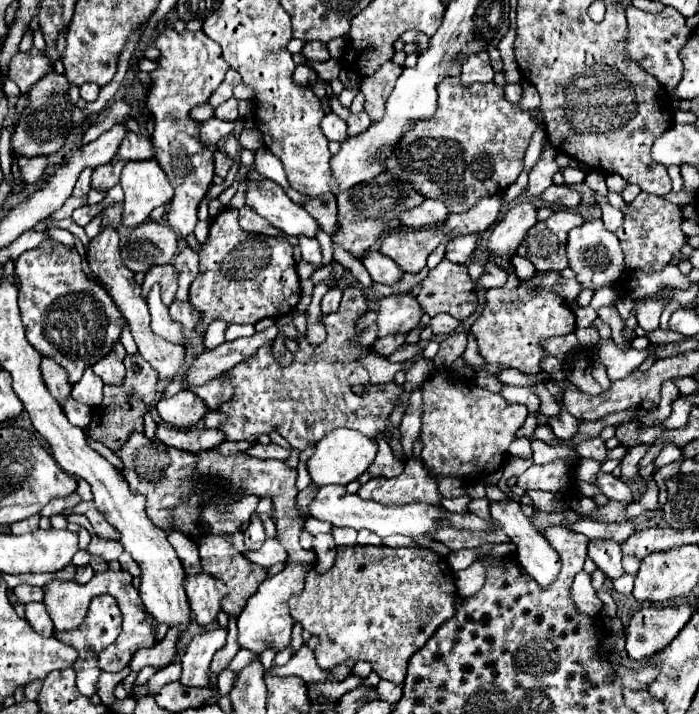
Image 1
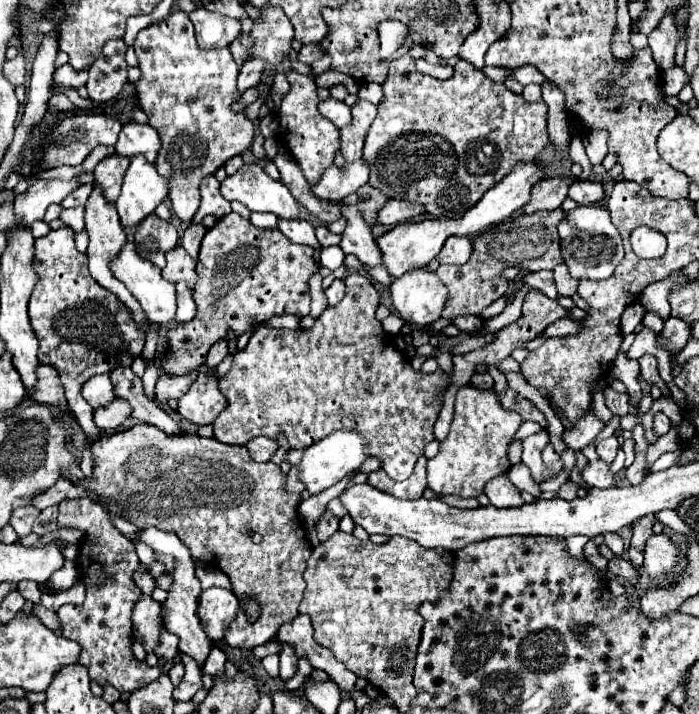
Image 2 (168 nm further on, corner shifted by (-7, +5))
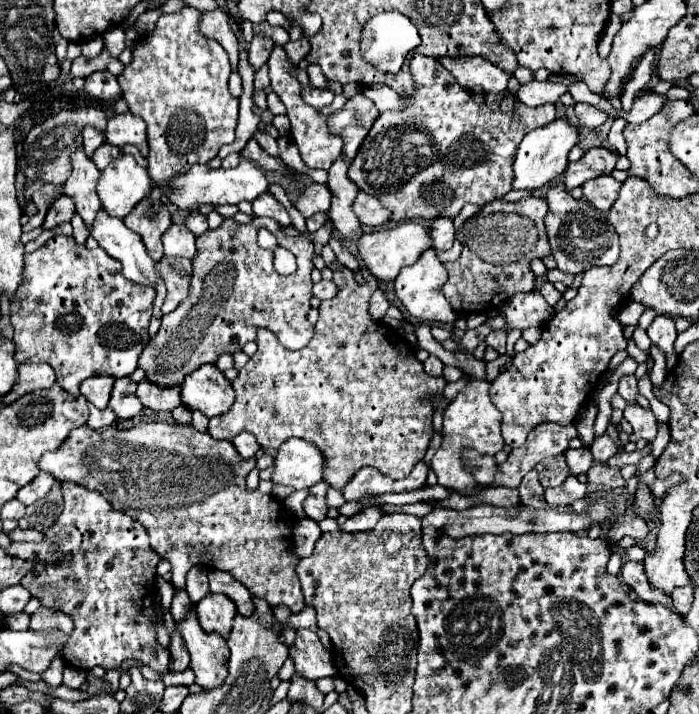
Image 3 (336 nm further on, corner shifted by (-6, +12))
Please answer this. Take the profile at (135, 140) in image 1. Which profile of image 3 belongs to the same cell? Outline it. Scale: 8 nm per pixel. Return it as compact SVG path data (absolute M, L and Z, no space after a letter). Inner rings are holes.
M116 114L110 118L110 124L104 132L106 142L114 146L134 144L148 158L148 140L146 140L146 122L134 114Z

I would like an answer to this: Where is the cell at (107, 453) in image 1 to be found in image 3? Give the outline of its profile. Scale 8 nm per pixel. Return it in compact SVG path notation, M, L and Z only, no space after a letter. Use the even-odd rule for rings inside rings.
M58 234L46 246L26 254L26 284L22 284L22 300L10 304L16 362L46 362L56 372L56 382L70 394L80 396L80 382L96 376L130 376L142 350L146 348L148 324L152 318L152 300L156 292L152 288L134 284L122 276L118 260L106 256L102 248L88 250L76 244L72 236Z

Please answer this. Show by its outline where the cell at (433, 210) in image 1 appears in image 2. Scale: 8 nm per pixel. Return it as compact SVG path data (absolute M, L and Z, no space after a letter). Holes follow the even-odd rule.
M393 199L393 201L387 201L387 205L383 205L383 209L379 211L377 223L393 227L397 223L405 223L405 221L411 221L413 217L421 217L421 215L425 215L421 205Z

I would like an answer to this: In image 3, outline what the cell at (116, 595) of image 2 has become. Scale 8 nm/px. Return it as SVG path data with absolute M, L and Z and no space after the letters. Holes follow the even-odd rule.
M62 482L64 496L64 512L60 518L44 532L48 536L46 542L14 542L6 548L8 554L18 558L38 558L46 560L46 566L32 568L24 578L22 586L30 588L30 594L36 596L42 606L60 610L74 620L74 632L70 634L68 646L62 652L62 658L82 670L102 666L104 670L118 670L122 662L136 660L154 672L166 672L170 662L170 654L162 646L156 644L156 634L150 626L154 616L154 594L156 594L156 564L160 556L150 548L146 530L138 520L116 512L102 500L100 492L86 492L86 488L70 482ZM50 542L56 542L58 548L52 548ZM168 656L168 658L166 658Z

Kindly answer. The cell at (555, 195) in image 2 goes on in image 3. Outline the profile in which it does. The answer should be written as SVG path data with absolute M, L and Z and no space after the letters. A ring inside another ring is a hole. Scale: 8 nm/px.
M598 146L588 150L578 162L568 162L562 174L562 184L566 186L566 192L570 192L576 186L582 186L590 178L610 174L616 166L616 160L618 160L616 152Z

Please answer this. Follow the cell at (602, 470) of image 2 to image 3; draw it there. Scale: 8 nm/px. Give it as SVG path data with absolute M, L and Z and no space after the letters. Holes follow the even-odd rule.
M578 448L578 450L566 450L566 462L572 470L574 476L578 474L586 474L592 466L594 466L594 456L590 452L590 448Z

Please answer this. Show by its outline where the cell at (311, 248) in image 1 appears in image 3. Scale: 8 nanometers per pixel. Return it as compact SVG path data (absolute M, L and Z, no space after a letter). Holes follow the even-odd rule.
M266 192L266 196L258 196L258 200L252 202L252 208L254 208L254 216L268 216L280 222L282 226L292 226L290 214L270 192Z

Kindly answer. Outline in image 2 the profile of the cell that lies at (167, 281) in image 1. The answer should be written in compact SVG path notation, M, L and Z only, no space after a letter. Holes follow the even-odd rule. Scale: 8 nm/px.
M177 245L175 249L171 249L167 255L167 265L163 267L163 277L171 283L177 281L185 281L189 287L195 285L197 281L197 273L195 273L195 259L181 247Z

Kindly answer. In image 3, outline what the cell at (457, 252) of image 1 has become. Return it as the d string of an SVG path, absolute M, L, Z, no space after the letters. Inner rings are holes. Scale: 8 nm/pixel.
M438 218L430 226L430 236L434 240L436 250L450 250L454 242L454 226L450 218Z

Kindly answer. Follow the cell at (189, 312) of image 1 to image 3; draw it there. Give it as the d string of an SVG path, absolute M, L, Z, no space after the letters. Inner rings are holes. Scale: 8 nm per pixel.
M162 258L158 262L158 270L162 272L164 284L168 288L168 296L164 300L162 314L168 314L188 296L192 262L190 260L166 260L166 258Z

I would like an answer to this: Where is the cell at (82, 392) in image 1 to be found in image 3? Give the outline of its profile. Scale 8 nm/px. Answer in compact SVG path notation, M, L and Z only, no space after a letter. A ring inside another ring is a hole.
M90 376L80 384L80 392L86 396L88 402L102 410L108 406L112 384L114 384L112 376Z

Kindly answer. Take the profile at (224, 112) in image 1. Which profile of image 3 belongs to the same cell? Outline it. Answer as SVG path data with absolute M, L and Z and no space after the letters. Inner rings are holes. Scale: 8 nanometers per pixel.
M262 66L260 70L256 70L254 74L254 88L256 90L264 90L270 86L270 78L268 78L268 66Z

